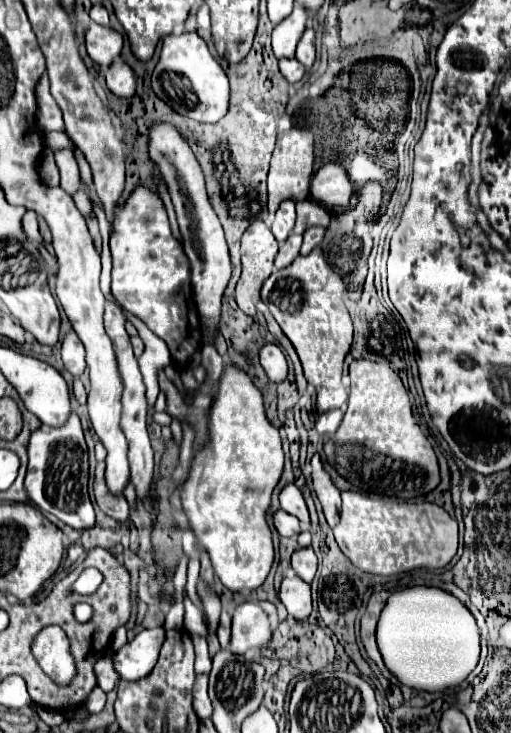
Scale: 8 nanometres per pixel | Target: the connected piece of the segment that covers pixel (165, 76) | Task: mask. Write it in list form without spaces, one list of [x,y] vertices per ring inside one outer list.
[[[195,32],[163,38],[161,58],[151,76],[153,92],[175,112],[197,122],[219,122],[229,110],[229,80],[219,62],[211,56],[203,38]]]

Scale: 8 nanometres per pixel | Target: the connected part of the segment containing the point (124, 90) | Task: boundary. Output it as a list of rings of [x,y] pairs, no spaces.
[[[121,58],[113,60],[113,64],[109,66],[109,70],[105,74],[105,80],[107,80],[107,88],[115,96],[131,98],[135,94],[135,74]]]

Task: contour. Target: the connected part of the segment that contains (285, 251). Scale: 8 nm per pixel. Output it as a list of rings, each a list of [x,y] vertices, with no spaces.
[[[291,234],[291,236],[287,238],[287,242],[279,248],[279,254],[277,254],[277,258],[275,258],[275,268],[277,268],[277,270],[287,268],[287,266],[299,256],[299,248],[301,248],[301,236]]]

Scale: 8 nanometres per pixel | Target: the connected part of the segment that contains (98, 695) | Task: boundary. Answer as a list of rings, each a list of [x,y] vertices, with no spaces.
[[[95,688],[91,690],[91,694],[87,696],[85,704],[83,704],[89,712],[101,712],[103,706],[105,706],[105,692],[101,688]]]

